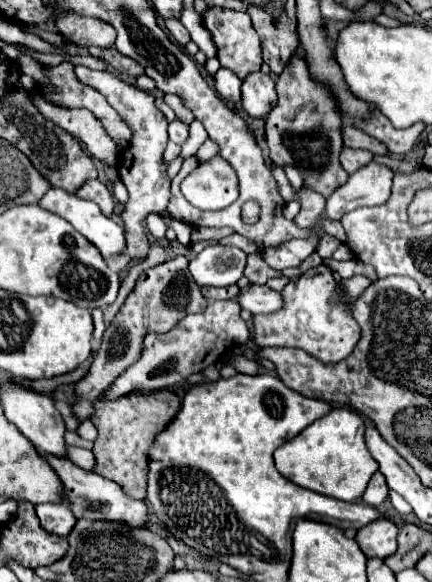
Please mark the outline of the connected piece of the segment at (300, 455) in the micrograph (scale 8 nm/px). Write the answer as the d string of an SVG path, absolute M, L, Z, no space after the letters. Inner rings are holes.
M333 408L327 416L315 420L293 440L281 444L273 454L275 466L287 480L295 482L301 488L337 500L355 502L365 492L371 474L379 468L365 446L363 432L365 422L357 412L347 408Z

